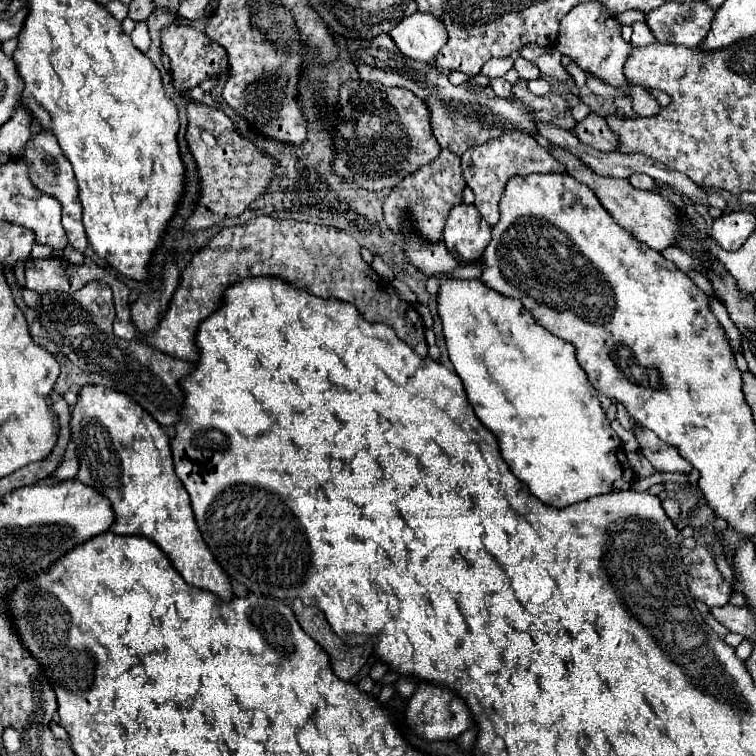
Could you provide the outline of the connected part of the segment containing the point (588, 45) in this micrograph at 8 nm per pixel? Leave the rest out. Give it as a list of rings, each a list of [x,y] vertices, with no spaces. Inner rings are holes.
[[[593,1],[593,3],[581,3],[581,5],[573,7],[569,11],[569,15],[565,15],[560,23],[555,45],[555,48],[561,55],[571,57],[571,61],[577,63],[589,75],[601,79],[603,83],[607,83],[611,87],[621,87],[631,97],[633,111],[639,117],[655,117],[659,113],[661,107],[655,101],[655,97],[651,95],[651,91],[641,87],[641,85],[631,85],[627,81],[627,77],[623,73],[623,65],[625,65],[627,57],[631,55],[631,45],[621,39],[619,23],[605,9],[601,9],[599,3]]]

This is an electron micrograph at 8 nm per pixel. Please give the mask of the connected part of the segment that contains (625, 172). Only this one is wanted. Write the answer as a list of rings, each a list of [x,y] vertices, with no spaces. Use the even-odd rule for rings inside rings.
[[[543,123],[543,125],[537,125],[537,127],[539,127],[539,133],[541,133],[543,137],[547,137],[547,139],[551,139],[555,145],[567,149],[571,155],[575,155],[575,157],[577,157],[579,161],[583,161],[593,173],[597,173],[597,175],[601,175],[601,177],[629,179],[633,173],[645,173],[645,175],[653,177],[655,181],[661,181],[661,183],[667,183],[667,185],[675,187],[679,193],[683,193],[683,195],[687,195],[687,197],[697,197],[697,195],[701,195],[701,189],[699,189],[687,175],[677,173],[677,171],[673,171],[673,169],[669,169],[669,167],[663,167],[661,163],[655,163],[653,159],[645,157],[643,153],[633,153],[633,155],[627,155],[627,153],[601,153],[601,151],[595,151],[593,147],[581,143],[581,141],[579,141],[575,135],[571,135],[569,131],[557,129],[555,125],[551,127],[551,123]]]

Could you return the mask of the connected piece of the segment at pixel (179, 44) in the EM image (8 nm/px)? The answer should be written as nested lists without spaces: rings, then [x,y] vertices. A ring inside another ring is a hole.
[[[169,25],[161,31],[161,49],[171,59],[173,69],[173,81],[177,91],[187,91],[191,87],[197,87],[205,79],[213,79],[221,73],[227,73],[227,53],[223,47],[219,47],[215,41],[207,39],[205,33],[189,27],[189,25]]]

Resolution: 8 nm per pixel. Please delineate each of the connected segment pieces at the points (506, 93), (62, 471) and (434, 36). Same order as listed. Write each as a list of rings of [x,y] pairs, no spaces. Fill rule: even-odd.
[[[491,79],[491,89],[495,91],[497,97],[511,97],[511,83],[507,83],[505,79]]]
[[[65,459],[57,469],[55,469],[55,479],[57,481],[65,481],[65,479],[75,479],[79,471],[79,461],[75,459]]]
[[[415,11],[411,17],[405,17],[391,33],[389,33],[395,41],[395,45],[399,47],[399,51],[411,59],[419,59],[419,61],[429,61],[433,59],[439,49],[447,43],[447,31],[443,27],[443,23],[439,23],[439,19],[435,19],[429,13],[421,13]]]

